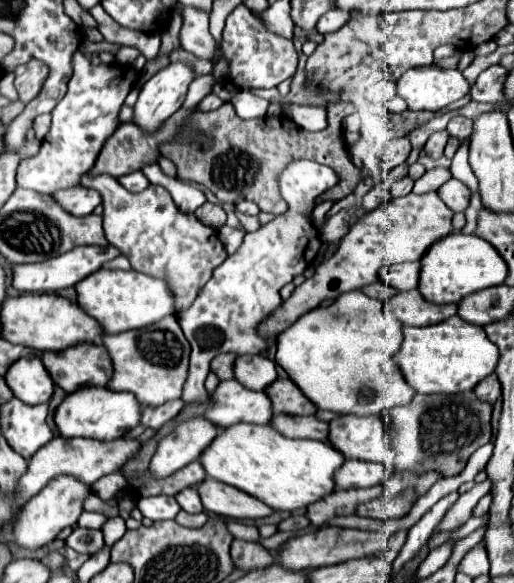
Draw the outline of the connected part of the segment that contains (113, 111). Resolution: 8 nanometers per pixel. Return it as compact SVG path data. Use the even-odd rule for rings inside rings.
M82 53L74 55L74 73L68 83L68 91L52 109L52 125L44 137L40 151L24 159L18 165L18 187L34 189L52 195L56 189L74 187L84 171L96 163L98 153L110 135L118 127L118 111L130 91L130 73L124 73L122 65L90 65Z

